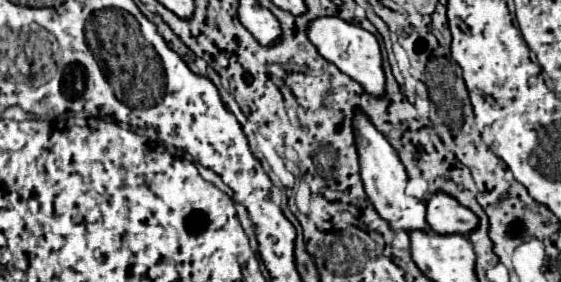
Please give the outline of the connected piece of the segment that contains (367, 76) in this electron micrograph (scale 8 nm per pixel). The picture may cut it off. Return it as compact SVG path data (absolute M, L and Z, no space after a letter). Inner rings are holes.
M325 16L325 18L317 18L315 22L309 24L307 36L317 46L319 54L323 58L333 62L343 74L347 74L355 82L359 82L367 94L377 96L377 98L385 96L385 74L383 74L383 66L381 66L381 48L379 48L377 38L371 32L367 32L355 24L349 24L341 18Z

